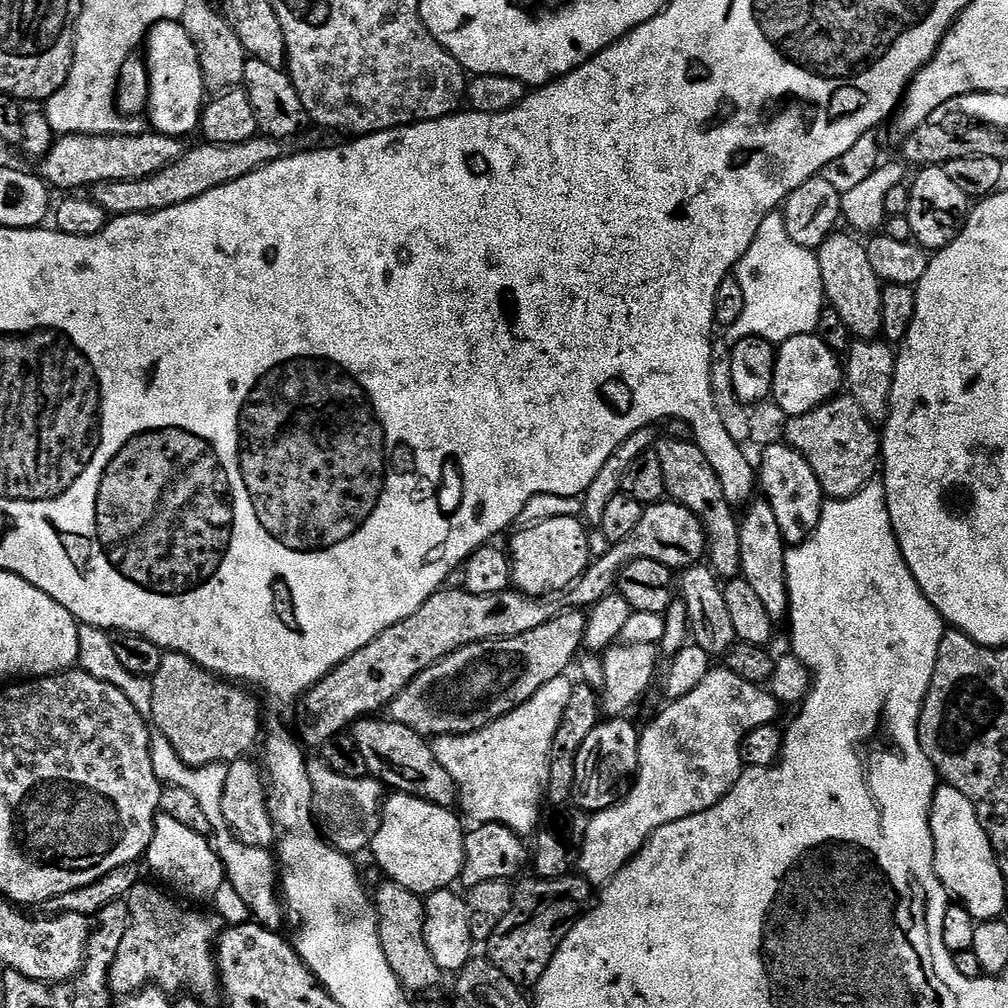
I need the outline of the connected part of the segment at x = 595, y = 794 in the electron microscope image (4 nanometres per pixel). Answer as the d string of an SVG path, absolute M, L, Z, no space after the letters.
M604 718L594 730L590 730L590 735L586 742L582 742L582 750L578 750L578 762L574 770L574 790L572 800L582 811L587 814L595 814L613 808L614 805L627 796L629 790L636 782L636 777L640 775L640 734L641 729L635 728L628 718Z

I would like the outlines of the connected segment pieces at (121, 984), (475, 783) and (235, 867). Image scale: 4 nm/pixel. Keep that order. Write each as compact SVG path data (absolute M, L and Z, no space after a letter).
M141 882L127 894L128 929L108 974L111 991L120 992L119 995L125 997L152 985L169 994L185 988L189 997L201 1002L214 999L222 988L222 977L214 955L222 923L218 917L195 912L192 909L195 907L185 906L167 891L156 888Z
M567 675L546 682L534 698L522 702L510 714L487 724L477 732L467 732L461 736L437 736L431 741L432 753L438 762L454 778L458 791L458 800L476 822L485 824L501 824L522 838L528 838L541 827L540 807L545 807L548 795L548 779L550 778L550 762L554 734L558 734L558 726L562 722L562 714L566 714L566 702L570 702L573 681Z
M152 732L152 749L150 750L150 762L154 762L154 774L165 785L190 790L194 798L198 798L206 818L215 822L214 847L220 853L220 860L224 864L227 883L232 884L236 896L252 911L251 919L257 924L263 924L265 928L279 929L282 924L282 900L278 895L278 864L268 853L267 847L255 848L240 843L227 820L224 819L224 783L226 782L227 767L222 764L211 764L205 768L191 768L170 746L170 742L161 732Z

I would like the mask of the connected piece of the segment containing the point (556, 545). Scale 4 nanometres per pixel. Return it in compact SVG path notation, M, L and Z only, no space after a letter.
M575 516L550 518L529 528L520 528L512 540L512 583L525 596L548 598L571 589L582 573L588 569L588 534L583 519Z

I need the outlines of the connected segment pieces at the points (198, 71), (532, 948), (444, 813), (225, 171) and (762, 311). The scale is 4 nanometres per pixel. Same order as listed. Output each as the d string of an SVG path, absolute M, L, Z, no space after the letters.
M167 20L158 22L148 31L146 37L146 59L148 62L148 73L150 74L150 102L148 103L147 119L152 119L151 127L163 134L163 136L174 136L185 138L191 132L195 133L200 127L200 118L204 114L206 103L206 89L202 78L202 66L198 62L198 50L194 42L190 42L190 34L180 25L179 20Z
M579 874L563 876L561 880L531 879L515 889L510 912L486 942L486 954L492 964L523 988L535 987L541 980L558 946L594 900L593 885Z
M392 794L384 801L380 810L380 825L378 834L372 840L371 855L376 855L380 868L387 879L398 886L406 886L406 890L417 894L431 894L442 892L453 887L455 880L461 879L464 870L464 837L466 828L460 825L460 820L455 816L452 808L443 808L420 800L416 796Z
M263 134L237 144L200 142L197 148L189 147L173 164L166 170L160 170L158 174L141 180L98 182L92 185L90 195L92 200L98 202L112 218L157 212L166 210L170 206L178 206L182 202L190 202L194 198L202 198L202 194L210 194L210 190L218 190L218 186L238 182L238 178L246 178L246 174L254 174L254 170L262 170L262 166L281 160L285 154L285 141L274 140Z
M779 211L771 212L762 222L762 226L758 226L758 234L754 242L750 242L748 253L736 265L734 275L742 286L742 294L746 294L746 310L742 310L742 318L738 318L738 322L734 322L734 326L727 329L726 336L729 341L757 336L779 346L785 340L798 338L798 334L815 333L822 310L826 307L820 258L813 249L800 246L798 242L794 242L794 238L790 238L786 222Z

